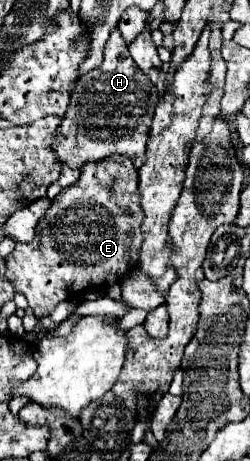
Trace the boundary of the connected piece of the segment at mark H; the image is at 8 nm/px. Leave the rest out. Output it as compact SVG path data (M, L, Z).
M114 29L110 41L106 41L104 63L76 81L68 111L56 135L58 159L70 169L82 169L86 163L96 163L112 155L126 155L140 169L146 161L146 141L156 101L156 85L138 69L128 53L126 41L120 31Z

